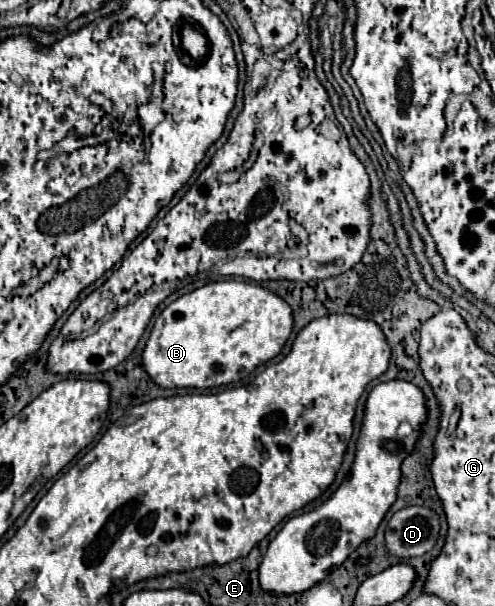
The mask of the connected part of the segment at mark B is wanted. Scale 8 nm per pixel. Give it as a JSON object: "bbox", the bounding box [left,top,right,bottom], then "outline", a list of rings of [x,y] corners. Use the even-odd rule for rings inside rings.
{"bbox":[142,281,294,389],"outline":[[[216,281],[172,301],[156,319],[146,343],[142,365],[160,387],[208,389],[248,377],[258,365],[276,357],[294,327],[292,307],[274,291],[246,281]]]}

